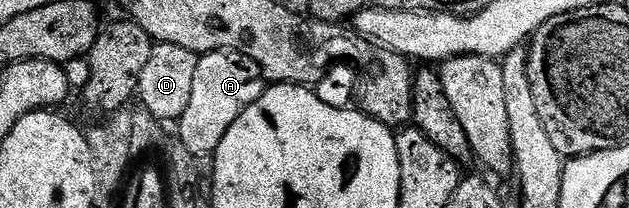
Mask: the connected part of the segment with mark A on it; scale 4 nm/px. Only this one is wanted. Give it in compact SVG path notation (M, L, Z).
M215 50L211 54L202 55L193 79L189 108L185 108L177 123L178 141L196 156L214 155L221 140L225 140L225 132L233 128L237 116L241 116L245 108L254 104L263 95L264 89L265 79L261 68L253 60L249 60L249 56L232 50Z

